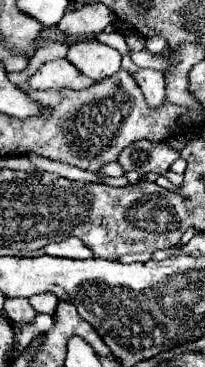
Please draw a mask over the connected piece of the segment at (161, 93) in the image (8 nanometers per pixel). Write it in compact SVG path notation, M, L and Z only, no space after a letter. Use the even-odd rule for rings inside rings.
M139 70L133 76L145 94L147 106L151 110L161 108L165 102L165 76L161 72L155 72L155 70Z

